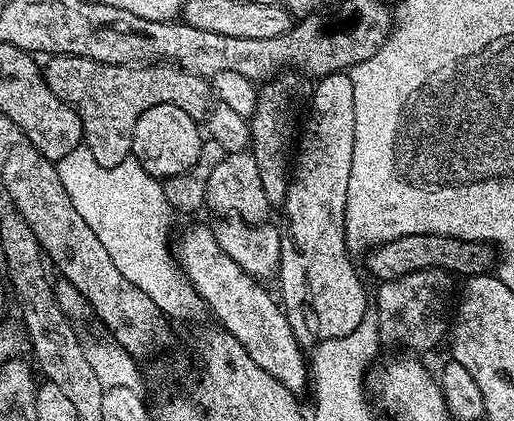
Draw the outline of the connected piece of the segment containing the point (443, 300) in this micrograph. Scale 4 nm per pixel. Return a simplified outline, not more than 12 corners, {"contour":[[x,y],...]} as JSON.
{"contour":[[454,277],[378,283],[377,331],[410,353],[444,341]]}

